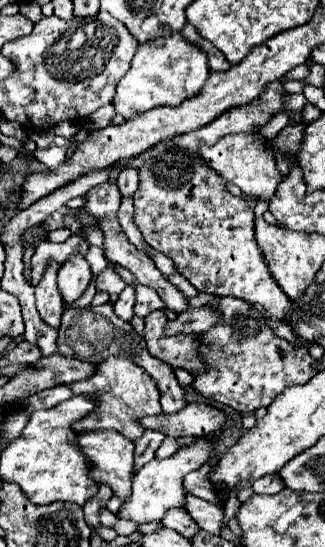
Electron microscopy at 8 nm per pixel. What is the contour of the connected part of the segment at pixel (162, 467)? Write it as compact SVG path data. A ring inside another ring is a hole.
M197 438L193 444L179 448L173 456L169 458L153 458L151 462L147 462L133 478L133 494L131 498L121 506L121 510L117 512L119 518L127 518L127 520L135 520L139 524L145 522L159 522L163 520L165 512L169 508L181 508L185 506L185 484L183 478L201 468L201 464L207 464L211 460L211 456L215 456L215 440L213 438Z

